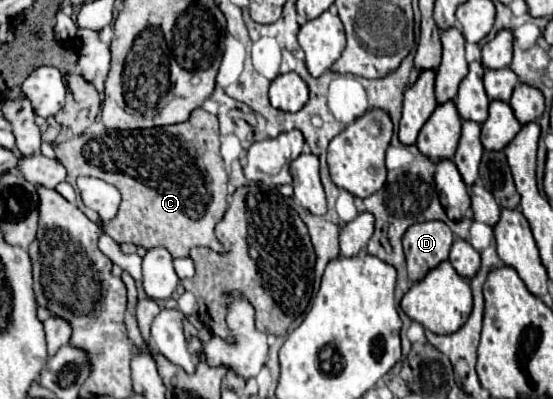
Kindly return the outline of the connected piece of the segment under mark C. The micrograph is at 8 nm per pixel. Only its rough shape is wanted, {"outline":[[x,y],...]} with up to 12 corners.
{"outline":[[219,123],[99,131],[55,145],[113,183],[115,243],[227,249]]}

